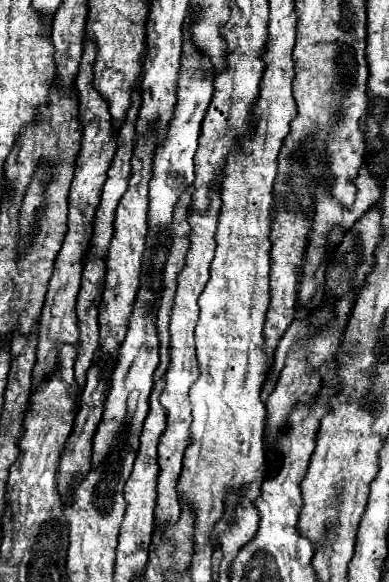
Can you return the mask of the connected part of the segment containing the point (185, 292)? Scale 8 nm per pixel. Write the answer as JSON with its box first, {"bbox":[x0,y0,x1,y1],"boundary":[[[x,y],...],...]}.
{"bbox":[155,193,221,525],"boundary":[[[211,193],[211,207],[207,213],[189,213],[189,225],[191,225],[191,247],[185,257],[185,267],[179,273],[179,287],[175,293],[175,305],[171,313],[171,343],[169,343],[169,369],[165,373],[165,389],[161,393],[161,405],[167,409],[167,429],[159,439],[159,479],[157,479],[157,507],[155,507],[155,525],[167,523],[179,517],[179,503],[177,503],[177,479],[183,465],[183,451],[187,447],[189,439],[189,425],[191,425],[191,401],[189,401],[189,389],[195,383],[199,375],[199,365],[195,359],[195,325],[199,319],[199,305],[197,299],[203,293],[203,287],[209,279],[209,265],[215,251],[215,229],[217,229],[217,217],[221,209],[221,197],[219,193]]]}

